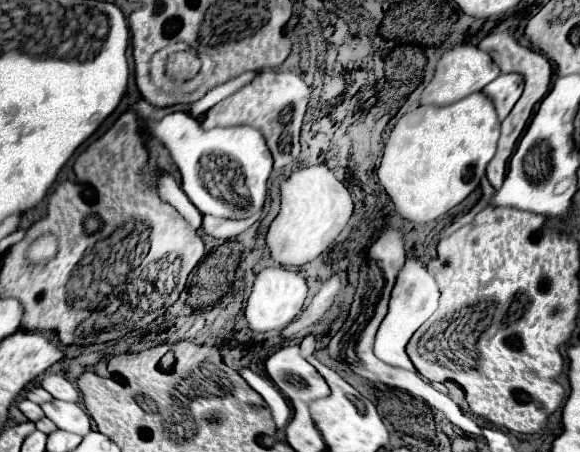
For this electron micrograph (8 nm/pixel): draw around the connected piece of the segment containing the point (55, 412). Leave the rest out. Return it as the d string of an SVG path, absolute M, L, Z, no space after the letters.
M53 399L51 403L41 405L41 409L63 431L71 431L77 435L87 435L91 431L91 419L77 403Z

